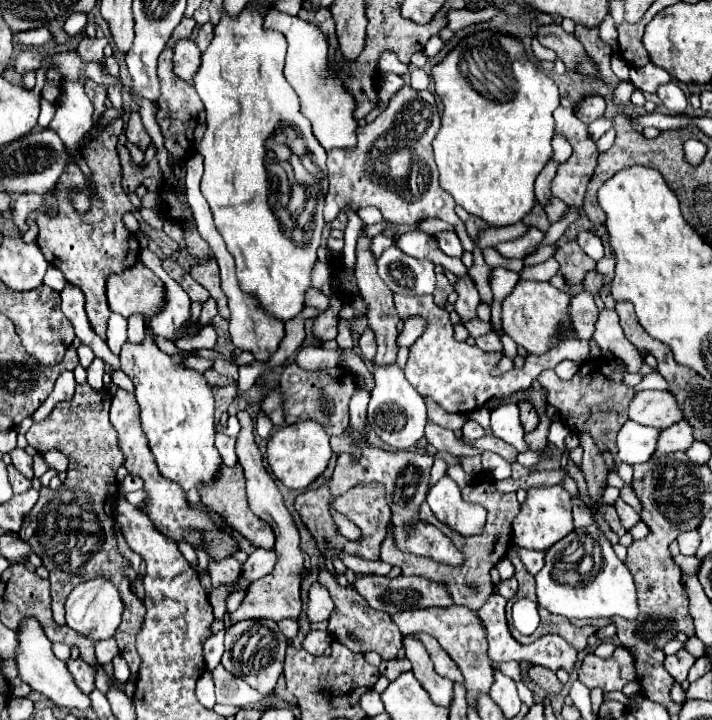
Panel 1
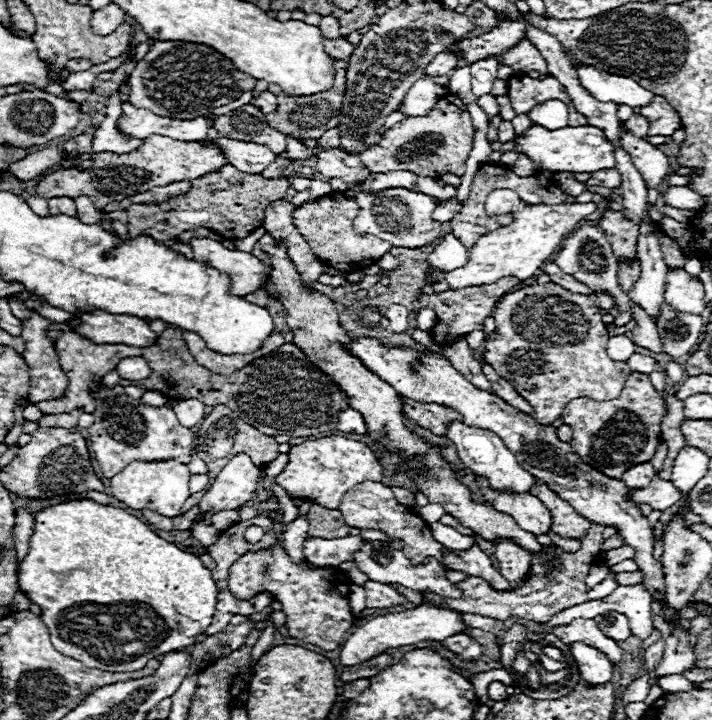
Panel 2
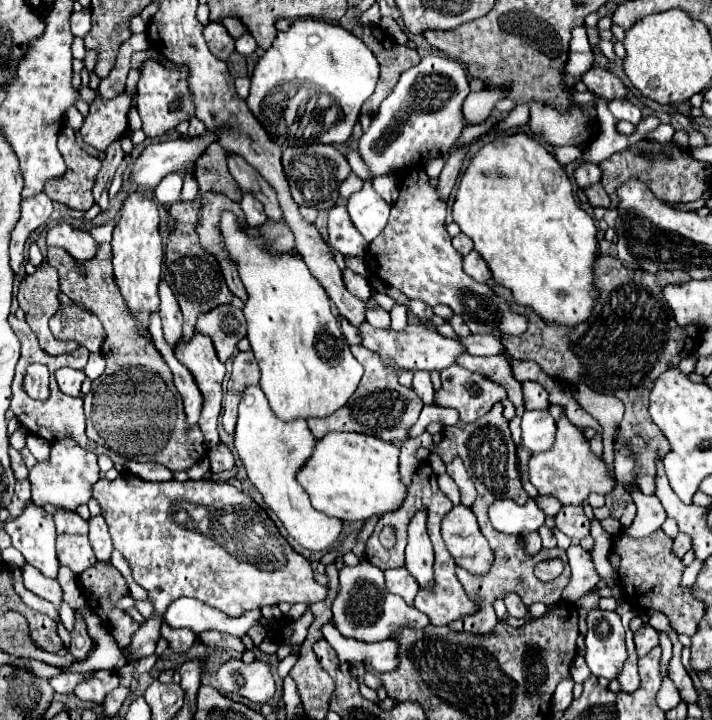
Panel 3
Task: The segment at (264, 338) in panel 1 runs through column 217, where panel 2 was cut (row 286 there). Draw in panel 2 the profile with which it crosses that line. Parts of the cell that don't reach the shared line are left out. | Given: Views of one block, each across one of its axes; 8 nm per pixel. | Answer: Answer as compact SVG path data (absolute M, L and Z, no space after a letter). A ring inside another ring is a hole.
M190 238L190 248L194 252L194 260L212 264L212 268L218 268L218 272L232 278L230 292L234 296L244 296L262 288L262 282L268 278L270 266L248 252L228 250L210 238Z

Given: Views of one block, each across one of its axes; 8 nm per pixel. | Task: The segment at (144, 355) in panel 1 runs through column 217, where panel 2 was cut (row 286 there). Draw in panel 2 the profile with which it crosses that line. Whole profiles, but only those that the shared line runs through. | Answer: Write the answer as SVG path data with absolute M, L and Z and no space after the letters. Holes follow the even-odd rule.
M498 188L488 194L485 201L485 210L488 215L514 214L514 222L508 226L502 226L486 236L480 236L472 248L468 248L468 262L462 268L456 268L452 272L432 272L432 282L436 284L440 280L448 280L448 286L452 290L464 290L472 286L484 286L494 284L500 278L514 276L518 280L526 280L536 276L544 262L550 258L550 254L556 252L560 242L568 232L572 232L580 220L584 220L588 214L596 210L594 202L586 204L556 204L556 206L532 206L520 202L514 190Z

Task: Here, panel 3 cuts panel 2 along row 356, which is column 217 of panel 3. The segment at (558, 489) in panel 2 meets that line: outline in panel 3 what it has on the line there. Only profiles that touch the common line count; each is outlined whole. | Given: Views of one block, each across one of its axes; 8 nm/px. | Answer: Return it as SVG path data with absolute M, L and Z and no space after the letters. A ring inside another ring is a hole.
M196 332L196 336L192 340L188 340L188 344L184 344L184 340L182 340L174 348L174 354L192 372L194 382L196 382L196 386L202 392L204 406L202 406L202 416L198 420L198 426L204 432L204 444L206 444L206 448L212 450L218 444L218 416L220 416L220 402L222 402L222 380L224 380L224 372L226 372L224 364L220 364L220 360L216 360L212 342L204 334L200 334L200 332Z

